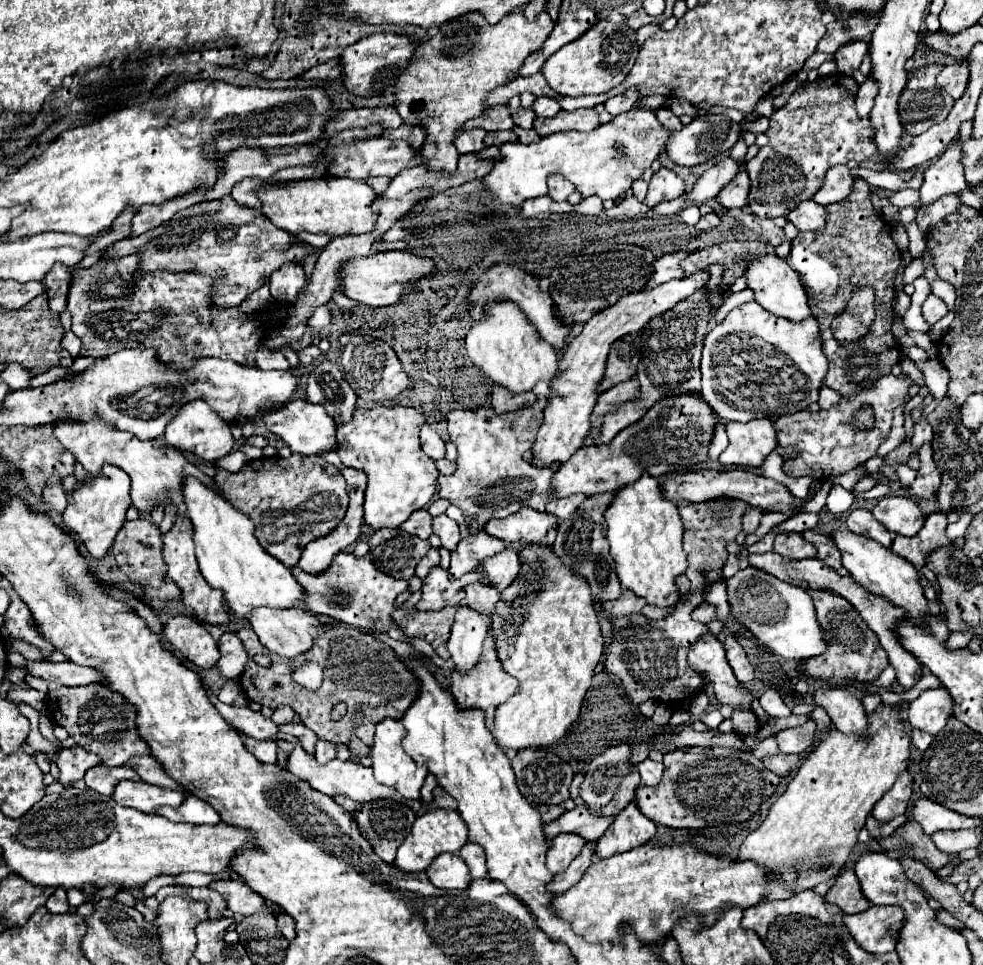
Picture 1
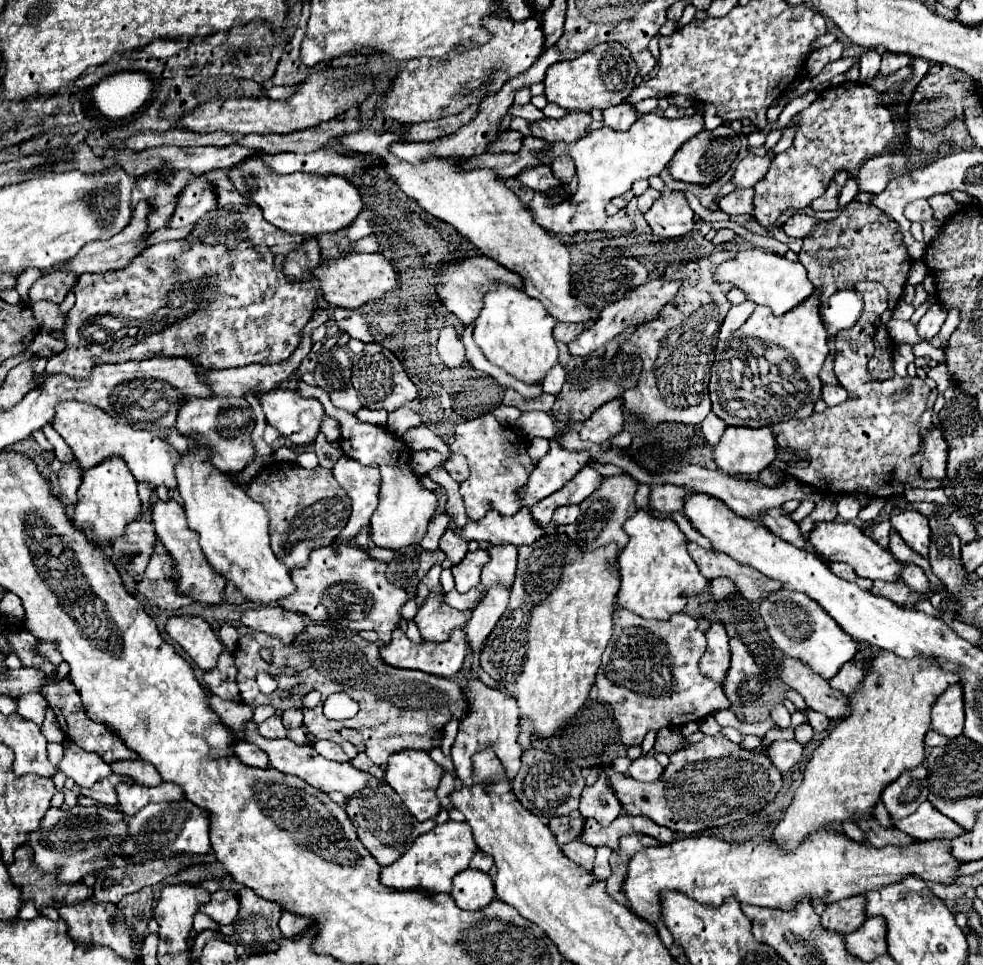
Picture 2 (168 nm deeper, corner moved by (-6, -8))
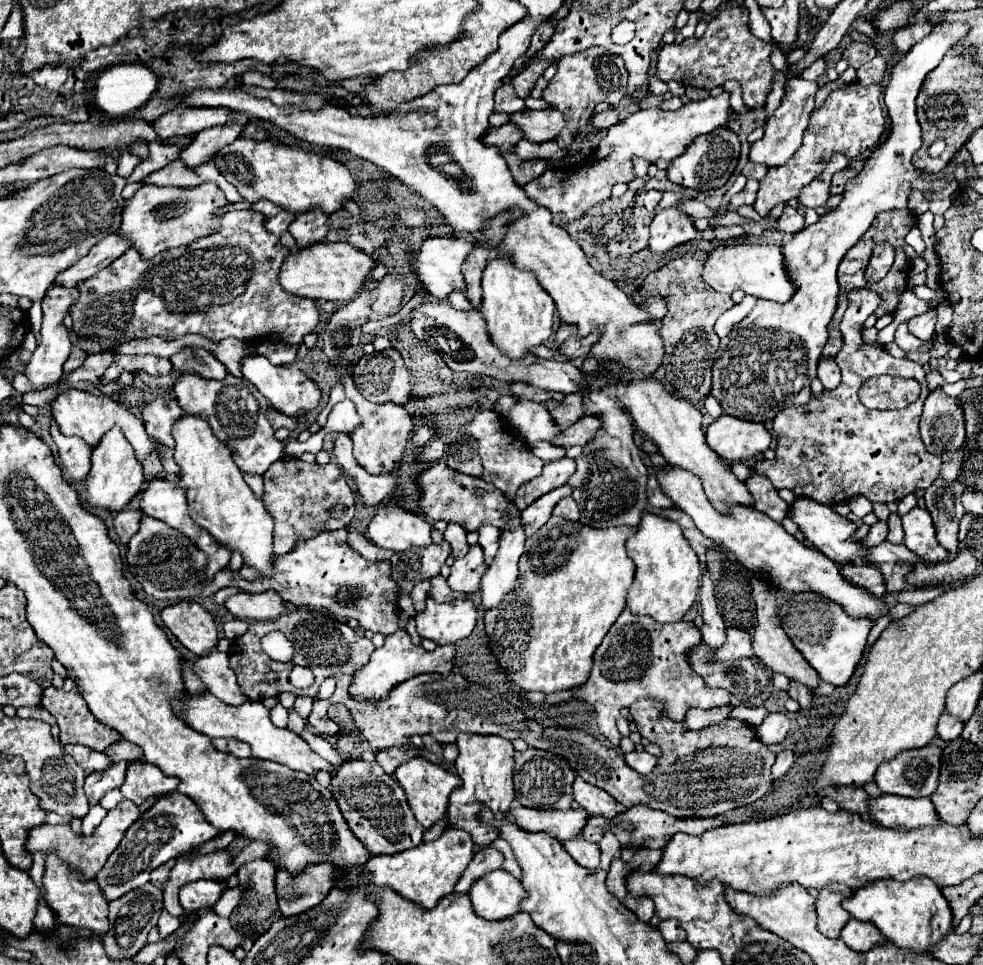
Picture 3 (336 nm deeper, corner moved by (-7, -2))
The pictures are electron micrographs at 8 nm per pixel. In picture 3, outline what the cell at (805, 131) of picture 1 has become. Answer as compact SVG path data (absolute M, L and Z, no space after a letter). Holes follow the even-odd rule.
M849 83L847 87L831 91L825 103L813 111L811 123L805 129L801 149L785 165L769 169L769 173L761 179L757 201L753 205L755 211L761 217L767 217L777 203L787 203L789 199L795 199L805 185L819 177L819 173L831 161L833 153L843 153L847 159L869 159L885 131L881 93L881 85L865 87L861 83Z

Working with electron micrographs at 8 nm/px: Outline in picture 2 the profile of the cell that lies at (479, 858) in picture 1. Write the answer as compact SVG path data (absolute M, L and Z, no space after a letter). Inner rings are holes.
M476 851L476 855L474 855L472 861L470 861L470 867L488 873L488 871L494 867L494 859L492 859L490 855L486 855L484 851Z

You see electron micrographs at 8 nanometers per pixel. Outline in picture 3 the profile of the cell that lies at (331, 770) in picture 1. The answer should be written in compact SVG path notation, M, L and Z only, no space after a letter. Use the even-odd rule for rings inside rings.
M185 691L183 699L173 701L173 711L177 717L181 717L189 727L193 727L199 733L205 733L207 737L233 737L251 747L251 755L265 761L275 761L281 765L287 765L293 771L303 771L313 775L315 771L323 769L333 773L333 765L329 765L323 757L319 757L299 735L291 733L289 729L279 729L269 719L269 709L261 701L245 701L239 707L227 705L221 699L217 699L213 693L205 691L201 695L191 695Z

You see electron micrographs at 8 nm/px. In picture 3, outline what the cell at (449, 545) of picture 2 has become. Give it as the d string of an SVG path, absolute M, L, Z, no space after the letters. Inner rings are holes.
M449 523L445 529L445 541L449 541L449 545L453 547L453 557L463 557L469 551L467 545L467 531L457 525L457 523Z

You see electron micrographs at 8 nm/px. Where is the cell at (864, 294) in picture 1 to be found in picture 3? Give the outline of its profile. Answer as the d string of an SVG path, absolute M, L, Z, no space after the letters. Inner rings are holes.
M855 289L847 295L847 299L849 299L849 309L845 311L843 321L841 321L841 333L843 333L845 345L835 357L835 363L839 365L841 375L843 375L841 385L831 391L825 389L819 397L813 397L803 407L787 407L777 413L773 419L773 433L777 437L775 459L759 461L755 465L755 471L759 471L761 475L767 475L775 489L789 489L797 497L811 497L825 505L837 505L857 495L863 495L873 503L895 503L895 501L901 501L905 495L913 493L915 489L927 489L937 477L945 477L947 481L957 479L961 473L961 465L963 465L961 451L957 451L957 455L953 453L953 457L951 453L945 453L945 457L929 455L919 435L919 417L921 417L923 401L929 391L923 367L915 361L895 359L883 347L871 347L863 343L861 339L861 325L879 307L881 297L869 289ZM875 375L911 377L921 383L921 395L915 403L911 403L907 409L901 409L901 411L865 409L863 403L857 399L857 391L869 377L875 377Z

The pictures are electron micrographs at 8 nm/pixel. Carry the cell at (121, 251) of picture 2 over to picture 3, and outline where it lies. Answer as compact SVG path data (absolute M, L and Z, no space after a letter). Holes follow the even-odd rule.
M213 183L207 185L197 185L193 189L181 189L181 187L157 187L157 185L141 185L141 189L125 203L123 209L123 223L121 223L121 235L133 239L133 247L145 257L153 259L157 253L169 249L169 247L179 247L179 245L189 245L201 237L207 237L217 225L221 225L221 207L227 207L229 201L221 193L221 189Z

